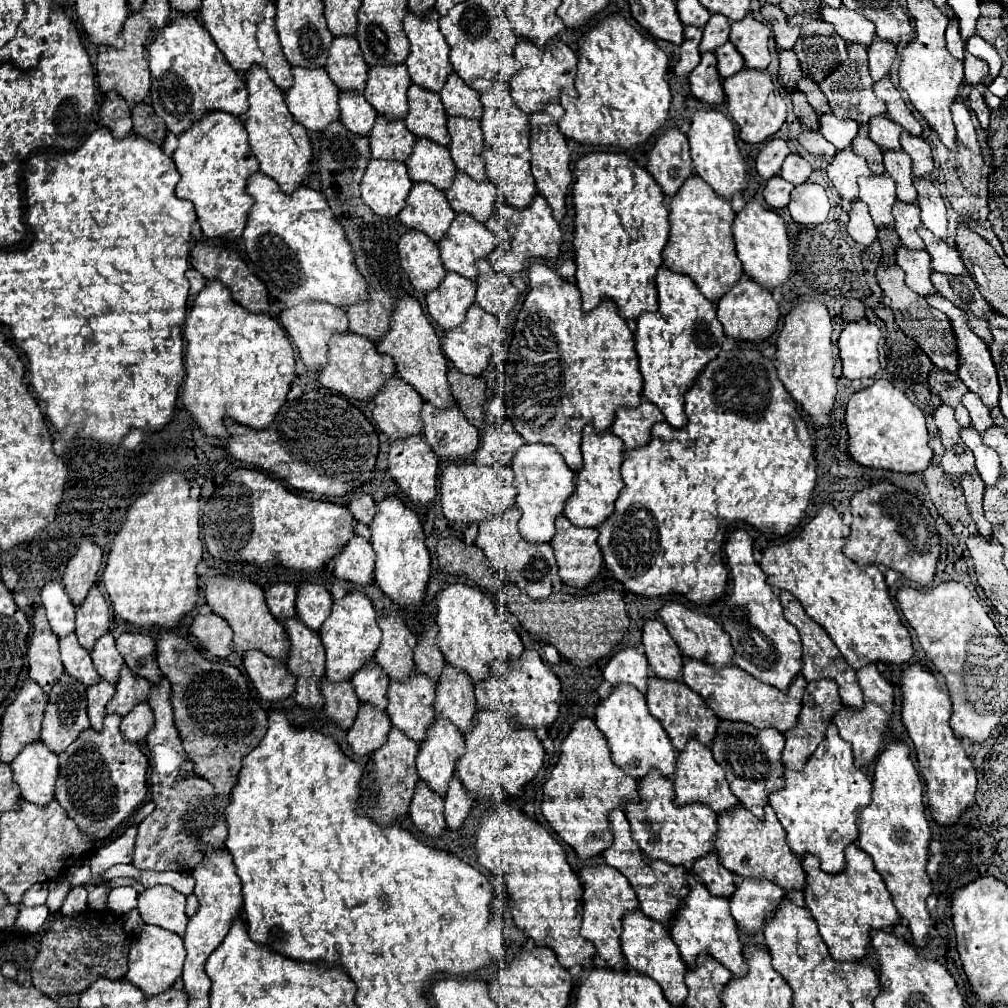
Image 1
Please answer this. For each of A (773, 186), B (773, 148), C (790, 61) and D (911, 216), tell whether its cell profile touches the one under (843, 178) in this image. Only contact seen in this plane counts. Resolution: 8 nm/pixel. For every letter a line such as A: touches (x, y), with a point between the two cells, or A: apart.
A: apart
B: apart
C: apart
D: apart

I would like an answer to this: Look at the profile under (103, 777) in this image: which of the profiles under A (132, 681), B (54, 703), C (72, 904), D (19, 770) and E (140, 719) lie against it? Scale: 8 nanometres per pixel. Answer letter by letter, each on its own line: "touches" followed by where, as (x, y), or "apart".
A: touches (116, 714)
B: touches (73, 740)
C: apart
D: touches (57, 777)
E: touches (123, 736)

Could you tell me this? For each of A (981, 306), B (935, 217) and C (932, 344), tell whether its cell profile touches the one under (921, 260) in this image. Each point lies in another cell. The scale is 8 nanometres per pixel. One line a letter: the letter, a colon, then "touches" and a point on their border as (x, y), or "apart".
A: touches (932, 282)
B: apart
C: touches (906, 283)

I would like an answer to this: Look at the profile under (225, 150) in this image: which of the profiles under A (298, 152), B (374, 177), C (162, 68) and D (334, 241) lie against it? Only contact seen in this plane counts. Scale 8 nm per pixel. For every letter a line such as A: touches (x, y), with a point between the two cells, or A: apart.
A: touches (249, 146)
B: apart
C: touches (210, 113)
D: touches (252, 205)

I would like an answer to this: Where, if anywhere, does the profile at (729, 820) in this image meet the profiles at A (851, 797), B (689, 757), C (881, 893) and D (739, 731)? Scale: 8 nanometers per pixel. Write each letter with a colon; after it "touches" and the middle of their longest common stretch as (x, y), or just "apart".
A: touches (784, 832)
B: touches (729, 810)
C: touches (805, 875)
D: touches (752, 812)

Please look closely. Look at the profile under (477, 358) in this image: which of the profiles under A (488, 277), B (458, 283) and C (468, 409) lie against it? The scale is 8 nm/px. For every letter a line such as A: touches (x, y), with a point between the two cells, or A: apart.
A: touches (490, 312)
B: touches (462, 321)
C: touches (465, 374)

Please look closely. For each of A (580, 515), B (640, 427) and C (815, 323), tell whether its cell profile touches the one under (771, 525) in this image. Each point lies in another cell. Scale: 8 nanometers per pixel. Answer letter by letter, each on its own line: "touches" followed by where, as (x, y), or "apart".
A: touches (620, 491)
B: touches (649, 438)
C: touches (791, 395)

